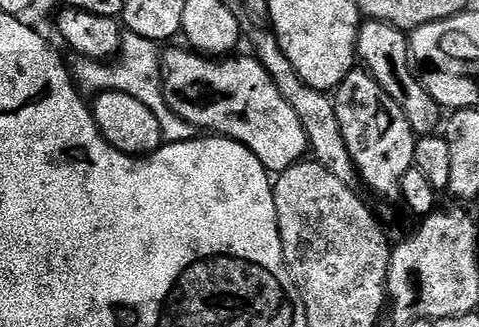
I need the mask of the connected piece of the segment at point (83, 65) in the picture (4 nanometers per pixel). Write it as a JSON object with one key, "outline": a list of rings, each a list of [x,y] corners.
{"outline":[[[124,32],[123,39],[119,42],[119,52],[113,59],[94,61],[88,57],[79,57],[76,62],[76,65],[73,65],[73,77],[80,90],[86,91],[88,94],[91,92],[91,95],[109,91],[133,95],[133,99],[137,99],[137,103],[145,103],[145,107],[149,107],[149,111],[153,111],[153,115],[157,115],[157,123],[161,127],[164,142],[185,145],[196,140],[195,126],[190,125],[181,115],[174,113],[169,107],[169,103],[165,103],[163,62],[160,46],[156,42],[141,39],[141,35],[136,33]]]}

